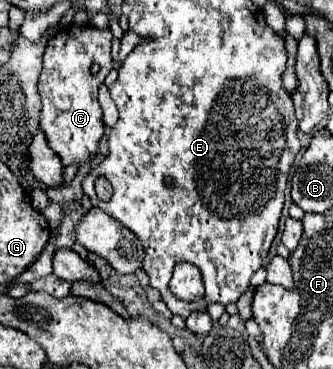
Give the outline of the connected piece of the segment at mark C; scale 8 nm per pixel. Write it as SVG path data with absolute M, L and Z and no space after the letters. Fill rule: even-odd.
M90 24L60 28L46 44L44 68L38 90L42 96L40 128L46 134L48 146L60 156L62 164L86 164L98 154L98 142L104 136L102 108L98 104L98 88L112 70L112 32L98 30ZM92 62L100 64L96 76L90 74Z

